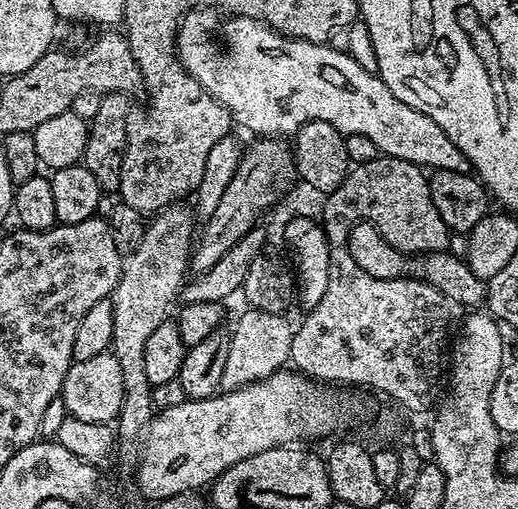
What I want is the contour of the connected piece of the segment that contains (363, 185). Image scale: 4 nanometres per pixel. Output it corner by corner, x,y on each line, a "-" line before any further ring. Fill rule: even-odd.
379,154
372,162
355,164
340,187
329,193
325,200
320,223
332,242
346,242
355,224
366,221
386,238
398,236
396,248
402,254
438,253
451,247
452,233
444,218
436,214
427,173
407,160

